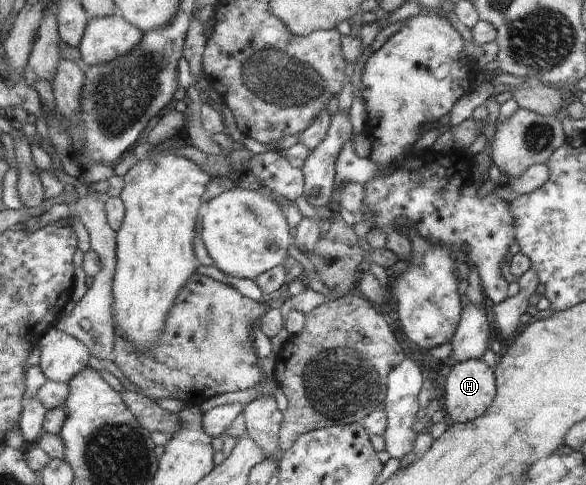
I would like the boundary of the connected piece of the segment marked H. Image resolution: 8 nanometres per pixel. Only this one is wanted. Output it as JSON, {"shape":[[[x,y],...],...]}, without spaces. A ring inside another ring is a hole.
{"shape":[[[473,359],[462,363],[449,363],[446,369],[447,382],[445,384],[445,405],[447,412],[458,424],[470,423],[486,415],[496,396],[499,395],[499,384],[496,370],[484,359]]]}

